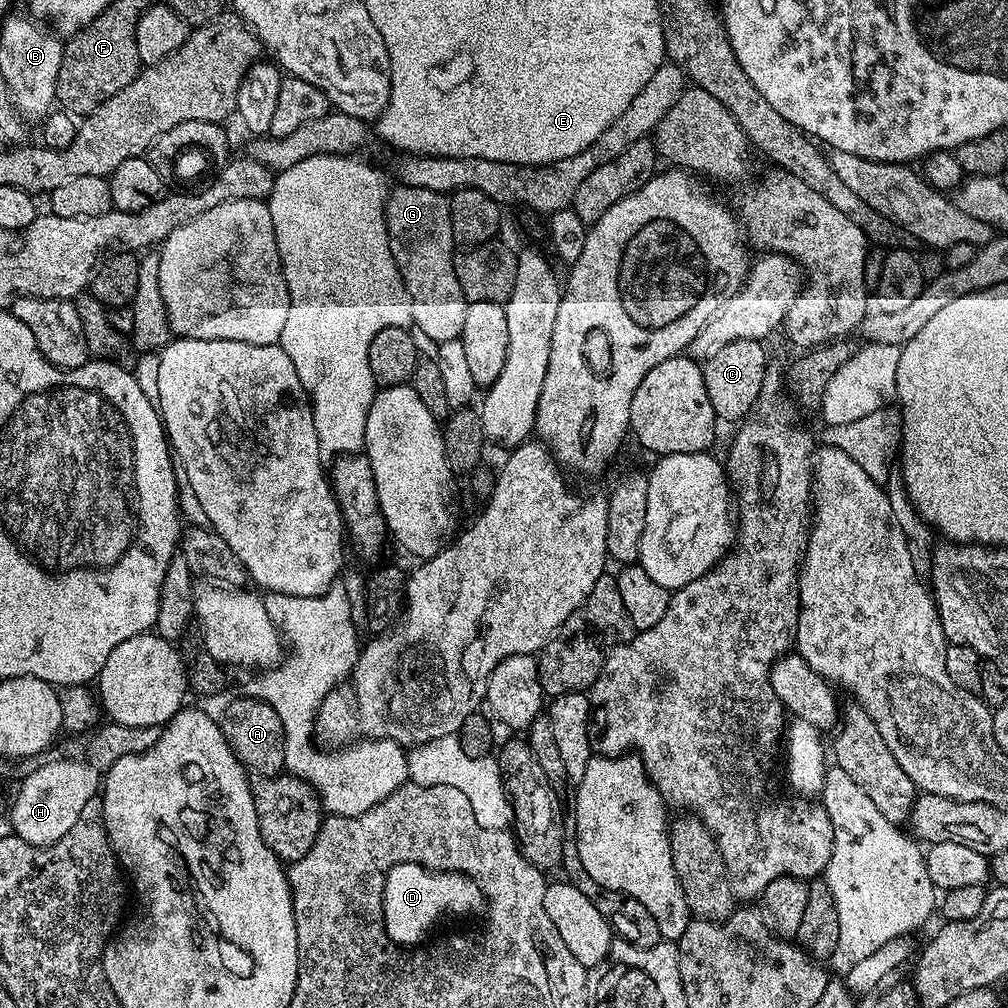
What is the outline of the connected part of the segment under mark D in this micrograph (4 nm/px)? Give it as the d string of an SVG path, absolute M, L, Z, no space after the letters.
M399 864L386 874L384 883L384 929L395 944L416 946L425 939L424 935L439 922L440 916L449 912L452 916L464 916L482 904L482 893L479 886L469 876L461 872L432 872L420 864Z

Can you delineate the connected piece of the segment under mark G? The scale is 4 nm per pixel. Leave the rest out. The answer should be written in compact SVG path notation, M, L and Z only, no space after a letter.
M396 186L388 193L388 200L384 203L384 221L386 222L386 230L388 231L388 241L390 242L390 254L394 254L394 262L398 266L398 270L402 274L402 282L406 286L406 290L410 294L410 306L412 307L412 323L415 331L426 339L433 340L433 345L438 346L442 342L450 342L451 340L460 339L462 334L462 325L466 323L466 310L468 309L468 299L462 294L462 286L458 286L458 274L454 274L454 241L452 238L452 227L450 226L450 206L448 205L449 197L442 192L434 190L426 190L425 188L406 188Z

